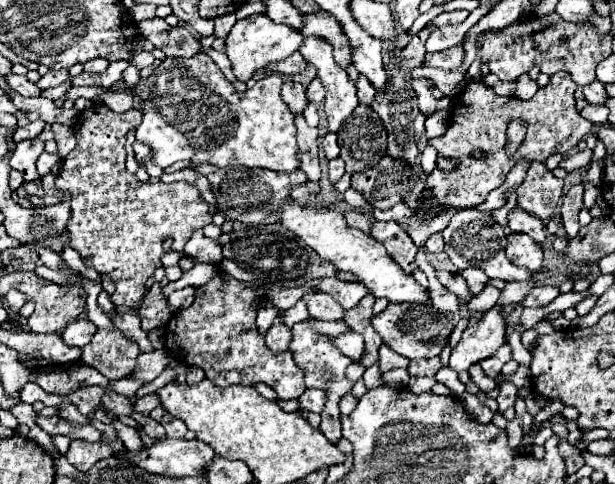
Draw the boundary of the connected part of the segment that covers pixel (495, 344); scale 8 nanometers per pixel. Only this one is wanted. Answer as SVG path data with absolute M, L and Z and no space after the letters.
M495 305L481 319L471 321L463 331L461 341L449 357L449 367L455 371L467 371L473 363L479 363L491 357L503 343L505 337L505 319L501 315L501 305Z

